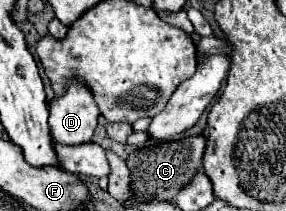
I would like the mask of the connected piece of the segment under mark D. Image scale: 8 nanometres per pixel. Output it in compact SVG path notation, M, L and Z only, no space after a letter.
M73 82L69 90L49 106L49 126L57 144L91 142L99 118L99 108L87 86Z

